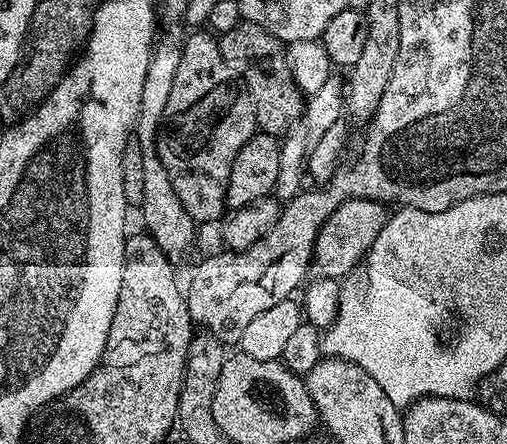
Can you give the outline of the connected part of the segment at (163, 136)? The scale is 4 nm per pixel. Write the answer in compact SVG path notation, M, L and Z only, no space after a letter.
M206 33L186 35L183 55L173 77L173 88L170 89L169 100L165 103L163 118L159 122L159 133L155 135L155 153L169 172L173 192L177 192L177 200L181 200L185 212L189 212L189 216L199 224L218 223L224 217L223 210L228 209L227 185L233 160L257 133L251 103L245 100L245 91L236 71L221 56L220 39L214 33Z

